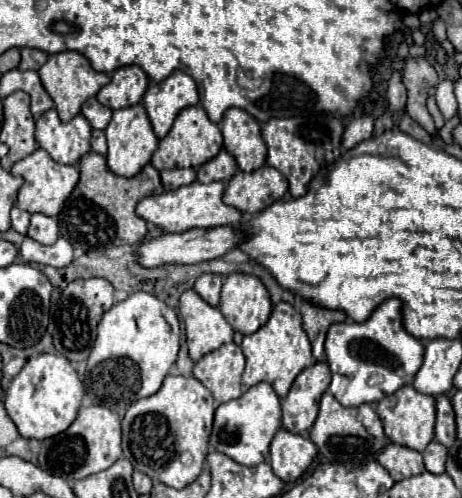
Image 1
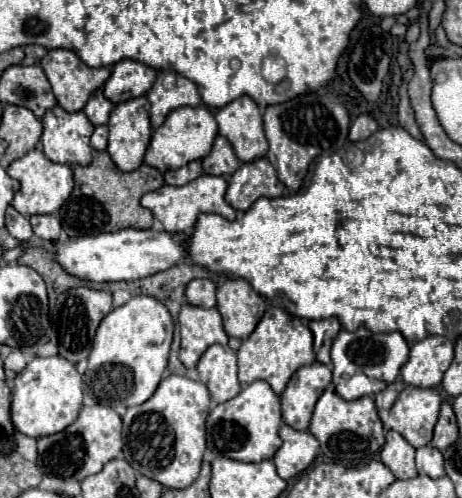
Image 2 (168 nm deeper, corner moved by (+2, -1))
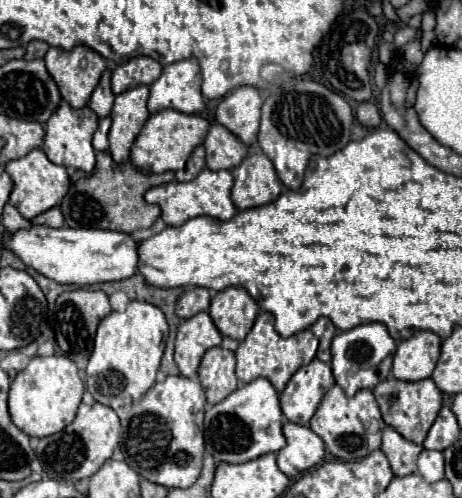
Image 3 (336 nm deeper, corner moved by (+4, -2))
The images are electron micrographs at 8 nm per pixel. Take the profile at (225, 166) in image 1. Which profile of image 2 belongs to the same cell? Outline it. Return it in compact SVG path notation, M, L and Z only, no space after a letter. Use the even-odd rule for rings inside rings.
M217 135L211 153L203 159L203 173L207 175L231 175L233 171L237 171L237 167L241 167L241 161L237 159L231 143Z

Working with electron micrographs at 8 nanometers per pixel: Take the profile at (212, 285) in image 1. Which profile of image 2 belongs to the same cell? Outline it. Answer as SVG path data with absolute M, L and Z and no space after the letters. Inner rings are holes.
M193 279L187 285L187 301L199 307L215 307L215 283L211 279Z

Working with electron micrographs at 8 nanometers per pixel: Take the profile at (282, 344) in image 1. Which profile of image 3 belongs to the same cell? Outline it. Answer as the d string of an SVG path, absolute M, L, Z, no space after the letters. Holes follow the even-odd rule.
M261 312L247 334L247 338L237 348L237 378L241 382L251 382L255 378L267 378L277 392L283 392L289 378L303 366L315 358L317 352L317 338L311 330L303 330L289 338L283 338L273 328L273 316L269 312Z

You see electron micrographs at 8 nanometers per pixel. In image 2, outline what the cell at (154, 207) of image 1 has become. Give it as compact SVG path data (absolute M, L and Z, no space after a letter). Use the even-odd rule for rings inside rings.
M201 175L183 187L163 185L161 189L157 189L153 193L145 193L141 197L141 205L145 209L149 209L153 213L153 217L163 223L165 231L189 233L189 231L193 231L193 223L197 223L197 215L201 215L201 213L215 213L215 215L221 215L229 221L233 221L237 217L235 209L225 201L225 189L227 189L227 183L223 177Z

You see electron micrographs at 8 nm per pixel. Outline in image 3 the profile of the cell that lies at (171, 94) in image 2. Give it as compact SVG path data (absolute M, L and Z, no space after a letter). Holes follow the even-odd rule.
M195 56L165 66L163 74L151 84L149 112L155 114L167 108L183 112L183 114L199 114L205 110L205 100L201 94L201 70L199 70L199 62L195 60Z

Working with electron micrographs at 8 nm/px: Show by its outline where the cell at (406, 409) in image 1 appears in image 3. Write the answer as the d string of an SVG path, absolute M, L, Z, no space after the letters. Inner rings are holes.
M387 376L383 382L379 382L373 388L375 400L379 404L381 416L385 420L385 424L389 424L391 428L395 428L403 438L415 442L415 444L423 444L431 424L435 422L441 404L443 404L443 394L441 390L435 386L435 382L431 378L419 380L419 382L403 382L397 380L395 376Z

